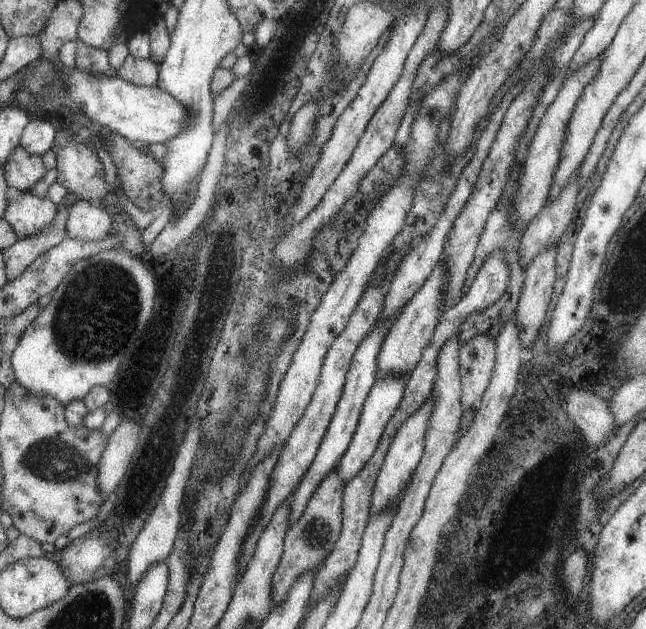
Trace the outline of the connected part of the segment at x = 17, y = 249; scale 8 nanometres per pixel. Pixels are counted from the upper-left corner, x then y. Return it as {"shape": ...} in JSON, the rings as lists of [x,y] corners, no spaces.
{"shape":[[[69,196],[66,201],[58,202],[59,207],[55,220],[44,231],[32,237],[19,239],[13,246],[3,251],[6,262],[6,274],[8,281],[15,280],[20,274],[42,254],[54,248],[67,236],[66,221],[72,200]]]}

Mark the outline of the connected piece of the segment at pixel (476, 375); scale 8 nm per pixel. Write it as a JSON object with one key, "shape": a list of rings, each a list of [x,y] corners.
{"shape":[[[478,335],[461,343],[459,348],[459,373],[462,382],[461,405],[470,408],[490,384],[496,348],[492,338]]]}

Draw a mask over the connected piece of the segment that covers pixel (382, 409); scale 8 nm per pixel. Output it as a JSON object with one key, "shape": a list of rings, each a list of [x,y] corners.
{"shape":[[[392,374],[392,378],[376,379],[375,386],[371,390],[370,396],[367,397],[366,404],[363,405],[362,416],[359,418],[354,440],[348,445],[347,452],[335,467],[336,470],[339,470],[340,476],[345,483],[351,481],[356,474],[362,472],[364,465],[374,456],[375,450],[386,432],[387,425],[390,424],[395,410],[399,408],[399,404],[404,398],[406,386],[407,378],[404,378],[404,374],[402,376]]]}

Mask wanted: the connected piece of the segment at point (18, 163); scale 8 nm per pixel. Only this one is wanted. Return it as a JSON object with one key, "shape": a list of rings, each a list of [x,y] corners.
{"shape":[[[23,147],[14,150],[7,164],[7,186],[15,188],[19,193],[30,192],[31,189],[46,175],[42,157],[32,156]]]}

